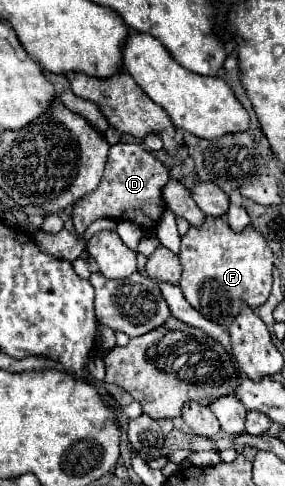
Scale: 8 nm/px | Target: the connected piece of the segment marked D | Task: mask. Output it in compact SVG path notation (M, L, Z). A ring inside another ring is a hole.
M117 143L111 145L109 149L109 159L105 165L103 179L99 187L79 201L75 201L73 207L73 227L75 233L83 235L85 229L101 217L115 219L115 221L131 221L139 225L143 231L155 229L159 217L165 211L165 201L163 201L163 187L169 181L169 171L167 167L157 161L149 151L145 151L137 143Z

